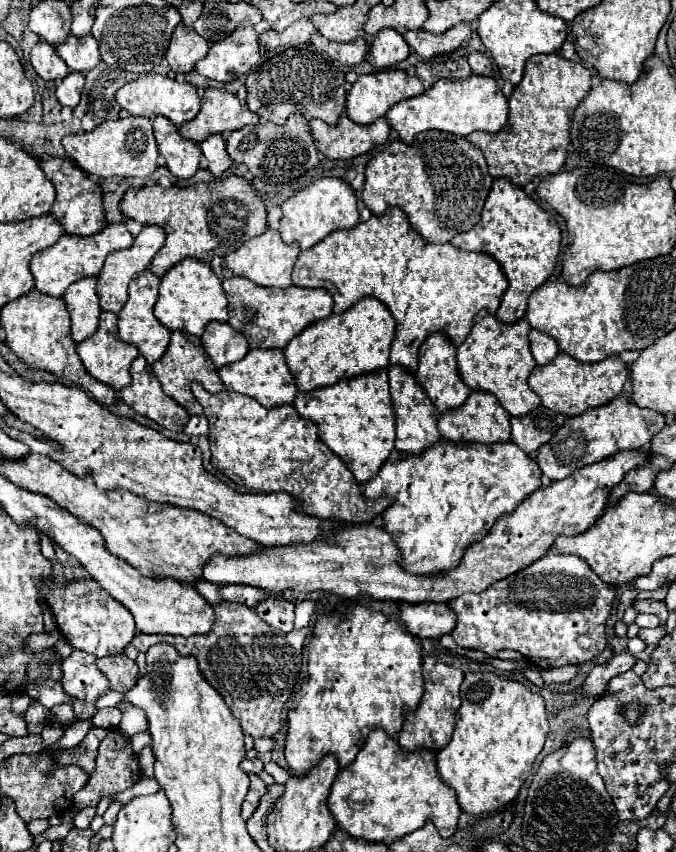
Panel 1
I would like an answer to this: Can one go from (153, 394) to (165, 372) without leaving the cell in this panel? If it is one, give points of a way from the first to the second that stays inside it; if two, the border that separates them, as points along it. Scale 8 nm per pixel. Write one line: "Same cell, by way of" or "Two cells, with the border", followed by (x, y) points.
Two cells, with the border (151, 365), (153, 373), (155, 373), (155, 377), (159, 380), (163, 391), (171, 399), (177, 401), (181, 407), (184, 407), (190, 416)

